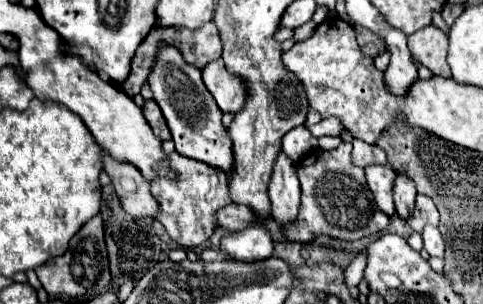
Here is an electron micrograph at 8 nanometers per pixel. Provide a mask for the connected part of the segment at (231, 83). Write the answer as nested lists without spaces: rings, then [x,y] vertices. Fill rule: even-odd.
[[[213,60],[203,68],[203,82],[215,98],[221,112],[239,112],[243,108],[243,82],[227,74],[223,60]]]

